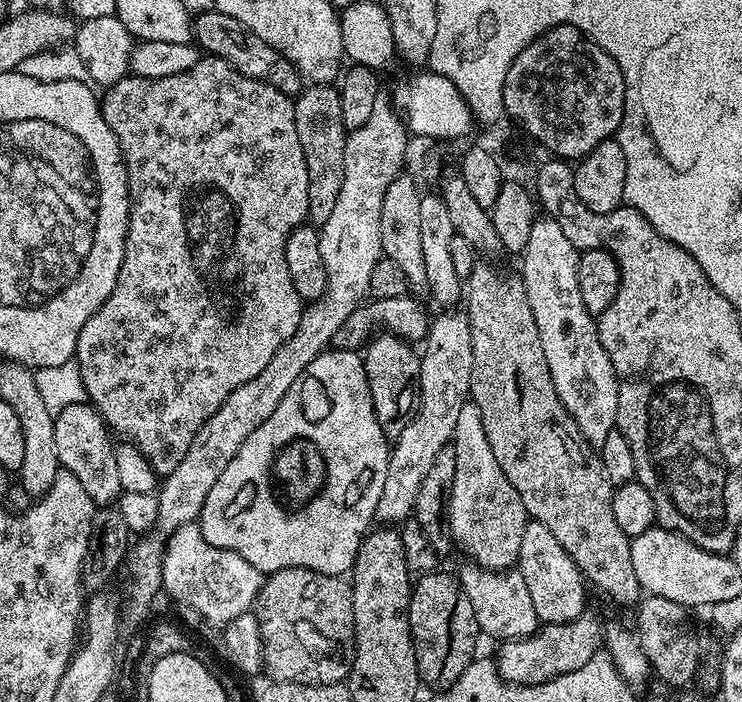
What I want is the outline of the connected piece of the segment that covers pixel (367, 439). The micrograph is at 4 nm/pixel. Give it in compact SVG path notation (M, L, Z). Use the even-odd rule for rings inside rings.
M335 347L320 352L318 358L314 358L314 362L310 362L310 366L306 366L306 370L298 374L294 386L286 390L282 402L278 402L278 410L274 410L274 414L270 414L270 418L266 418L266 422L262 422L262 426L258 426L254 434L250 434L250 438L242 442L242 450L238 450L238 454L234 454L234 458L226 462L226 470L218 474L218 482L214 482L214 487L206 494L206 502L198 517L202 538L206 538L210 546L233 548L261 574L271 574L283 568L305 568L327 576L343 577L351 573L352 563L356 561L360 543L368 535L376 520L378 498L382 498L382 486L386 482L389 451L390 441L384 435L382 426L378 426L378 418L374 414L363 355L359 351L348 351Z

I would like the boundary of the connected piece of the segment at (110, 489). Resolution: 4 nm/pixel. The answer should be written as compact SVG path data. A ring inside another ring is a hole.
M88 402L67 406L55 417L54 446L58 449L61 469L74 474L98 506L115 505L124 487L118 474L117 445L112 444L114 436L104 419Z

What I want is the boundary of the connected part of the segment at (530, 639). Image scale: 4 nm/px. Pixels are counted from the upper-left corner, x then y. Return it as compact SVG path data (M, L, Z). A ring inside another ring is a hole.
M591 614L579 616L574 622L562 622L561 624L546 624L536 629L534 634L523 636L520 640L505 640L494 653L496 668L500 671L503 680L509 680L511 684L541 684L547 680L553 680L555 676L570 674L570 670L582 670L590 658L594 658L596 652L601 651L604 642L605 625Z

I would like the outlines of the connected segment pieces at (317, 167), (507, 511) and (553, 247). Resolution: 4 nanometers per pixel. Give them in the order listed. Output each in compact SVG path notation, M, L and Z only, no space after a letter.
M313 83L305 87L294 100L294 122L298 130L298 142L302 142L302 154L306 158L308 220L319 226L326 222L326 218L330 218L334 205L338 203L338 193L342 190L349 129L342 122L339 91L332 84Z
M474 403L462 406L452 435L454 446L454 490L450 490L448 521L452 539L457 549L465 552L473 564L487 568L489 572L511 569L520 559L522 534L530 519L518 490L510 486L494 450L490 450L490 438L486 438L486 426L482 426L482 410Z
M541 215L534 222L534 230L530 230L530 242L526 242L526 250L519 257L519 275L524 281L526 298L530 302L530 310L534 310L534 322L538 322L538 338L542 338L542 354L546 354L546 362L550 366L550 378L554 378L554 390L558 390L558 398L562 398L562 406L578 422L578 430L582 430L582 438L593 446L606 442L611 432L617 431L616 415L618 414L618 386L616 371L610 362L610 354L600 341L596 329L597 321L586 310L582 302L582 290L578 290L578 262L580 252L566 238L562 226L554 222L554 218Z

